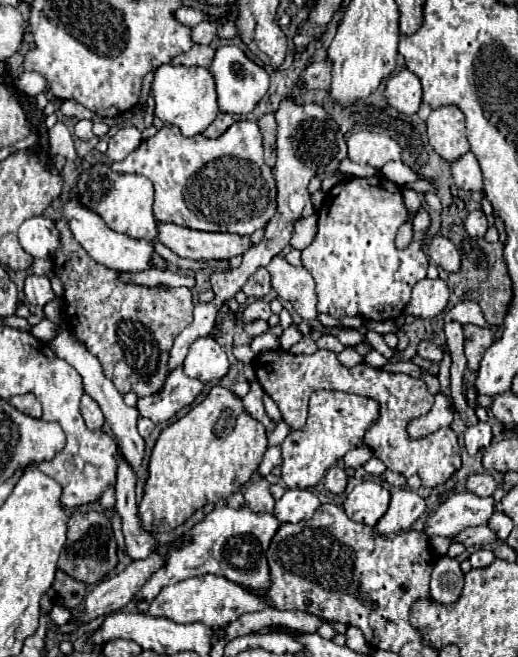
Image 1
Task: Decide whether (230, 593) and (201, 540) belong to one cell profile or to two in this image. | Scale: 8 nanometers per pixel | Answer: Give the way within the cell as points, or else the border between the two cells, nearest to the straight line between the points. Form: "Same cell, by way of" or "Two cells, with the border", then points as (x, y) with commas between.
Two cells, with the border (179, 582), (186, 580), (186, 578), (201, 576), (202, 574), (214, 574), (214, 576), (224, 576), (230, 582), (239, 584), (248, 592), (268, 599)

